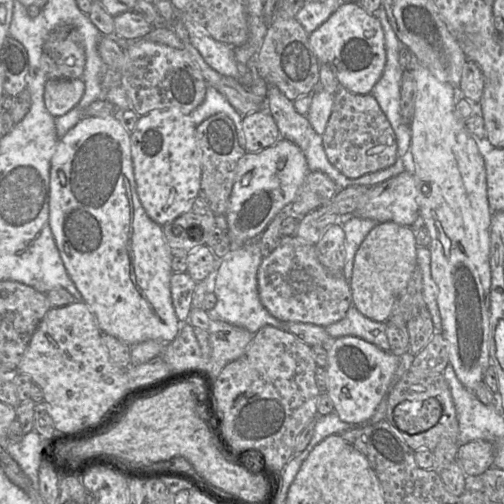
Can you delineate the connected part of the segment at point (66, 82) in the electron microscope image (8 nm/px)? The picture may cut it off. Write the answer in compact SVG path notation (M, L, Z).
M49 79L44 89L47 111L58 118L73 109L84 95L85 84L79 79Z

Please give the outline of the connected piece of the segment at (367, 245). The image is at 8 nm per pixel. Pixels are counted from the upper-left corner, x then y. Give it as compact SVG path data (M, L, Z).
M392 221L377 223L358 248L349 285L352 305L365 317L386 323L417 267L417 244L411 227Z

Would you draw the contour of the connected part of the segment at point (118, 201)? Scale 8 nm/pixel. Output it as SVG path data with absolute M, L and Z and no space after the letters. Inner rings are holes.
M91 116L83 117L59 140L50 166L49 225L66 271L93 313L102 333L114 336L130 346L147 340L170 343L179 331L179 320L175 314L170 292L170 276L173 273L170 267L172 256L169 253L162 226L148 217L139 200L134 177L130 133L123 126L119 116Z

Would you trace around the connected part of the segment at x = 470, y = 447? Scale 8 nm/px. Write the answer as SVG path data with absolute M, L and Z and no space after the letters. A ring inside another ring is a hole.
M474 440L459 446L457 462L466 476L481 476L493 466L494 448L484 440Z

